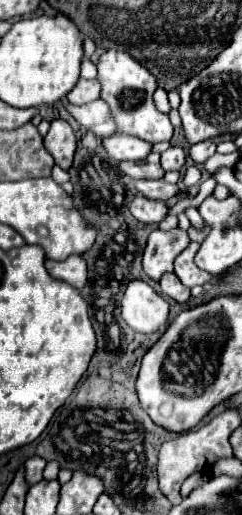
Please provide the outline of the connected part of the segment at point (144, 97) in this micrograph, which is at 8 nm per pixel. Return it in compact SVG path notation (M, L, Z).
M107 50L101 58L99 58L99 82L103 86L101 90L101 100L105 100L109 104L109 110L113 114L115 120L115 134L129 134L129 136L137 136L141 140L147 142L161 142L161 140L169 140L173 136L173 126L169 122L169 116L159 112L153 104L153 92L157 88L157 80L153 74L149 74L147 68L143 68L139 62L135 62L135 58L131 58L125 52L115 52L115 50Z

